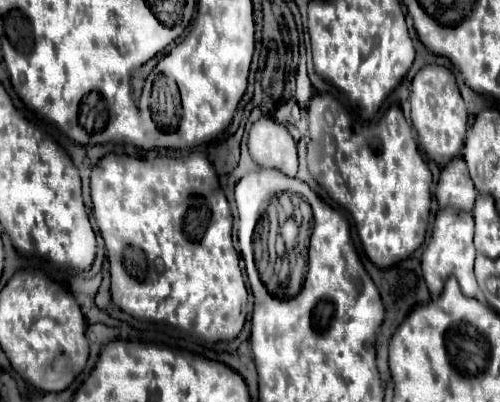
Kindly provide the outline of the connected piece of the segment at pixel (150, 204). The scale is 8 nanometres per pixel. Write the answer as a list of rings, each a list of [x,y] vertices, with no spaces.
[[[108,153],[92,167],[90,193],[94,219],[108,251],[114,305],[136,319],[166,321],[206,341],[238,337],[248,313],[248,291],[240,257],[232,245],[232,211],[204,153],[154,161]]]

